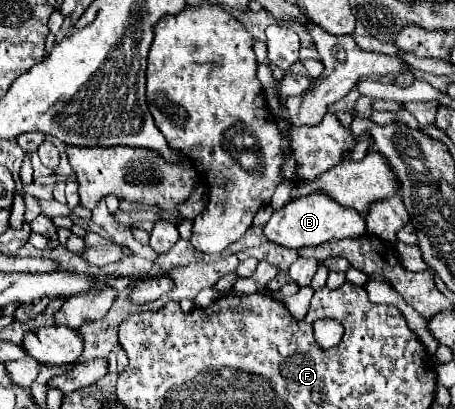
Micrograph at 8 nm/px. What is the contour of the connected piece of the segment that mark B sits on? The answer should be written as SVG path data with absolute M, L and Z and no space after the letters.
M314 192L312 196L300 196L290 200L284 208L276 210L268 224L264 226L264 234L270 242L286 246L286 248L302 248L302 246L320 246L330 240L340 238L358 238L366 234L366 220L356 210L334 202L328 194Z

